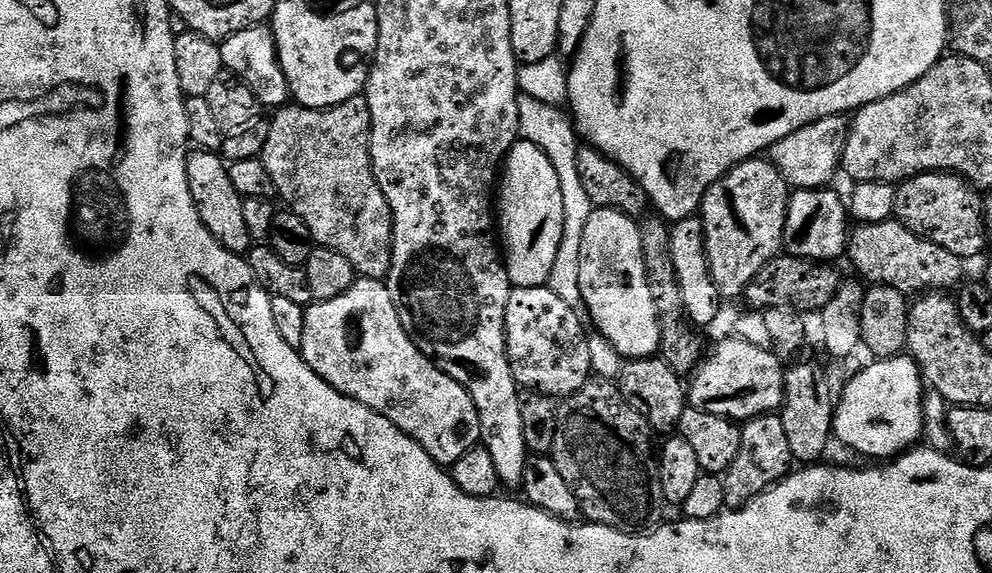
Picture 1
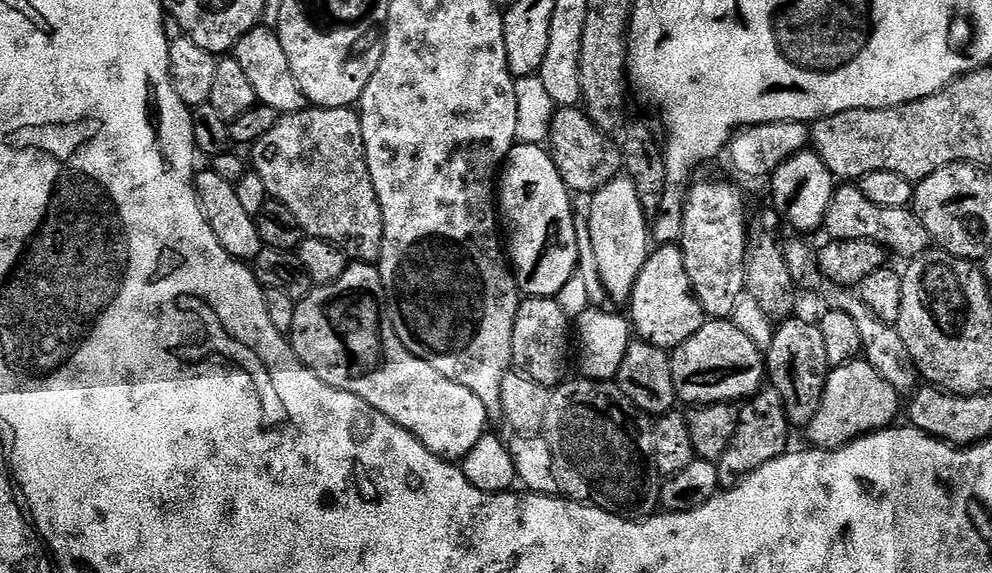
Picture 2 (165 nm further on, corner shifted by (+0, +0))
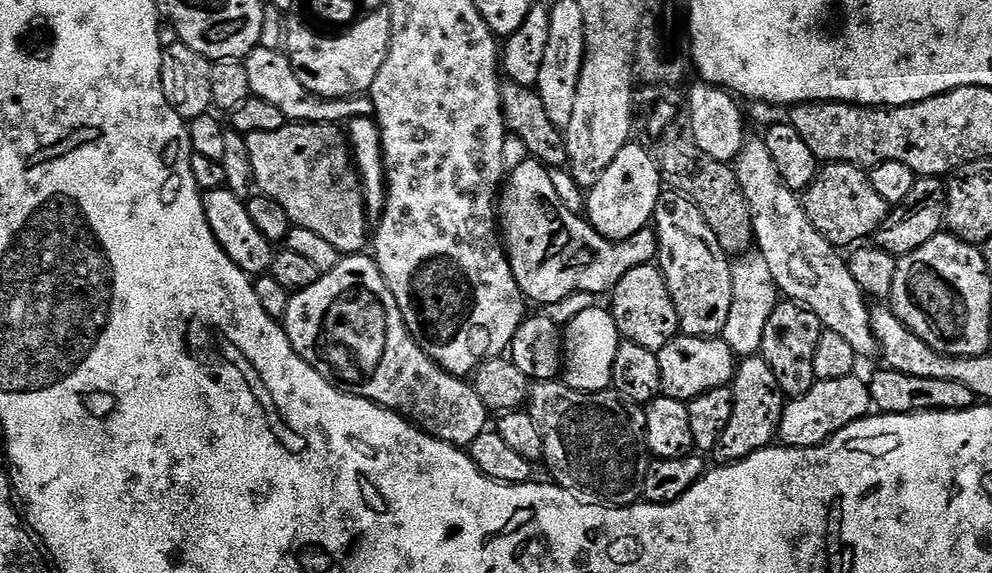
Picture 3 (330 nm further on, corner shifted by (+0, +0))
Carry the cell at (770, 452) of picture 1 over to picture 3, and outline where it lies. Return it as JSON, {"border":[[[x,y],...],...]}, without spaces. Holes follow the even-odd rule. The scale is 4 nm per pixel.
{"border":[[[759,354],[745,356],[737,363],[736,374],[731,380],[730,387],[732,389],[730,422],[726,422],[722,438],[718,438],[710,453],[711,459],[716,459],[715,463],[720,466],[736,464],[742,458],[769,447],[777,439],[786,403],[784,393],[776,385],[774,372]]]}

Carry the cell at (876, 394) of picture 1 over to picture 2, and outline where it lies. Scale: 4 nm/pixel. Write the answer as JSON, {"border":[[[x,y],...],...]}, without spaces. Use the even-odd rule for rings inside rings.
{"border":[[[863,359],[851,360],[849,364],[833,367],[829,371],[822,406],[818,406],[818,414],[814,414],[806,429],[808,440],[812,443],[809,445],[816,450],[840,448],[860,436],[893,427],[899,412],[901,415],[902,396],[894,386]]]}

